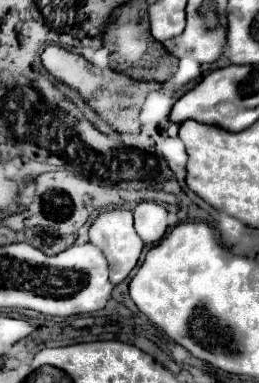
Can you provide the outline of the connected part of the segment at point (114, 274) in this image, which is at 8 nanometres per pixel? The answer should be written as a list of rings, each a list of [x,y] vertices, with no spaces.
[[[110,209],[100,213],[90,227],[90,243],[106,253],[110,281],[114,285],[128,277],[144,249],[144,241],[134,229],[130,209]]]

